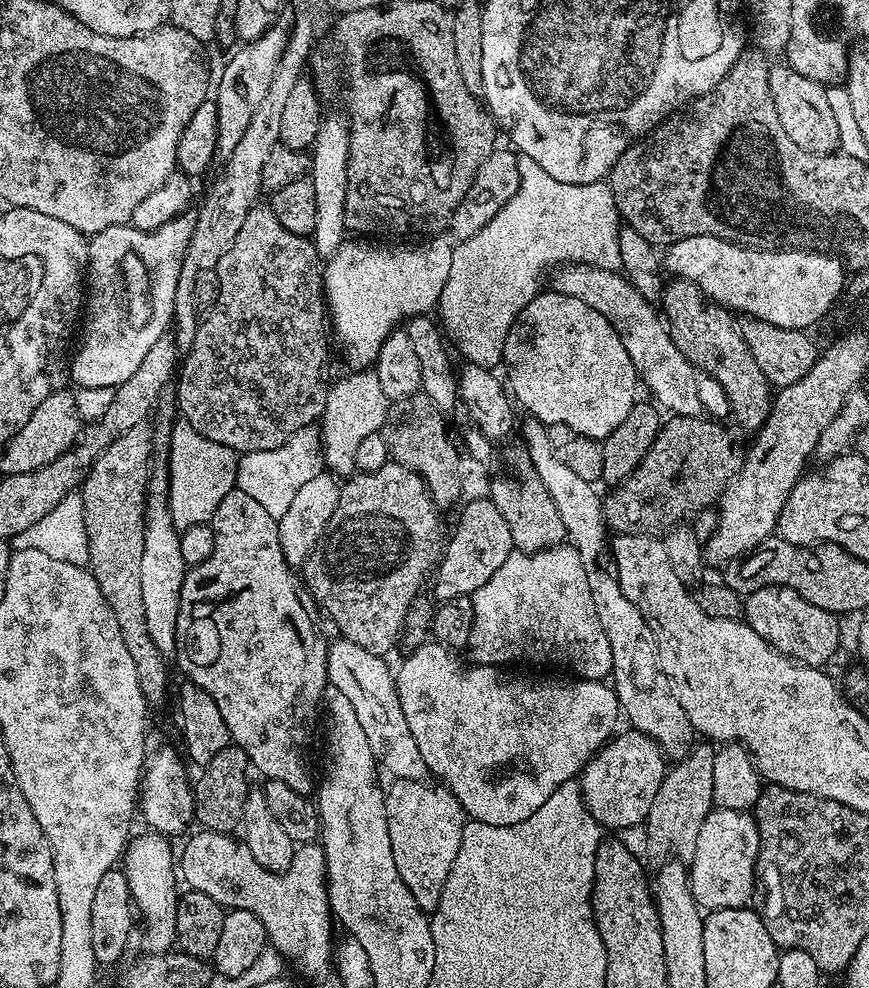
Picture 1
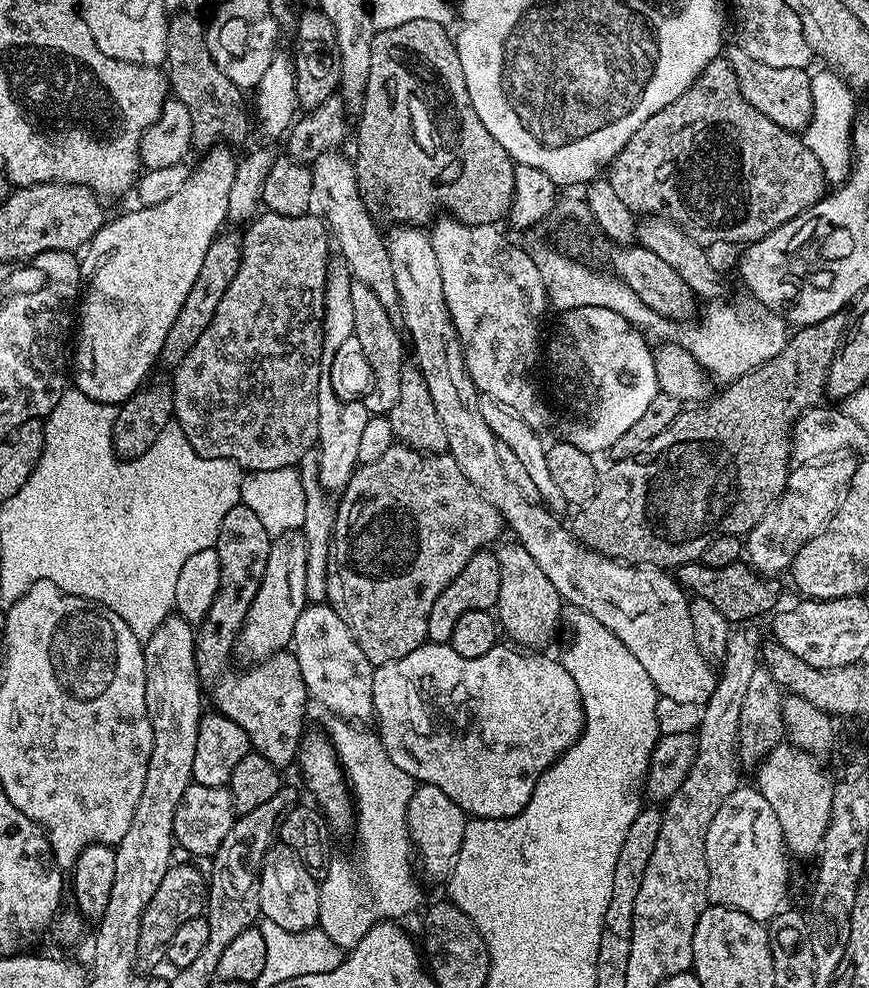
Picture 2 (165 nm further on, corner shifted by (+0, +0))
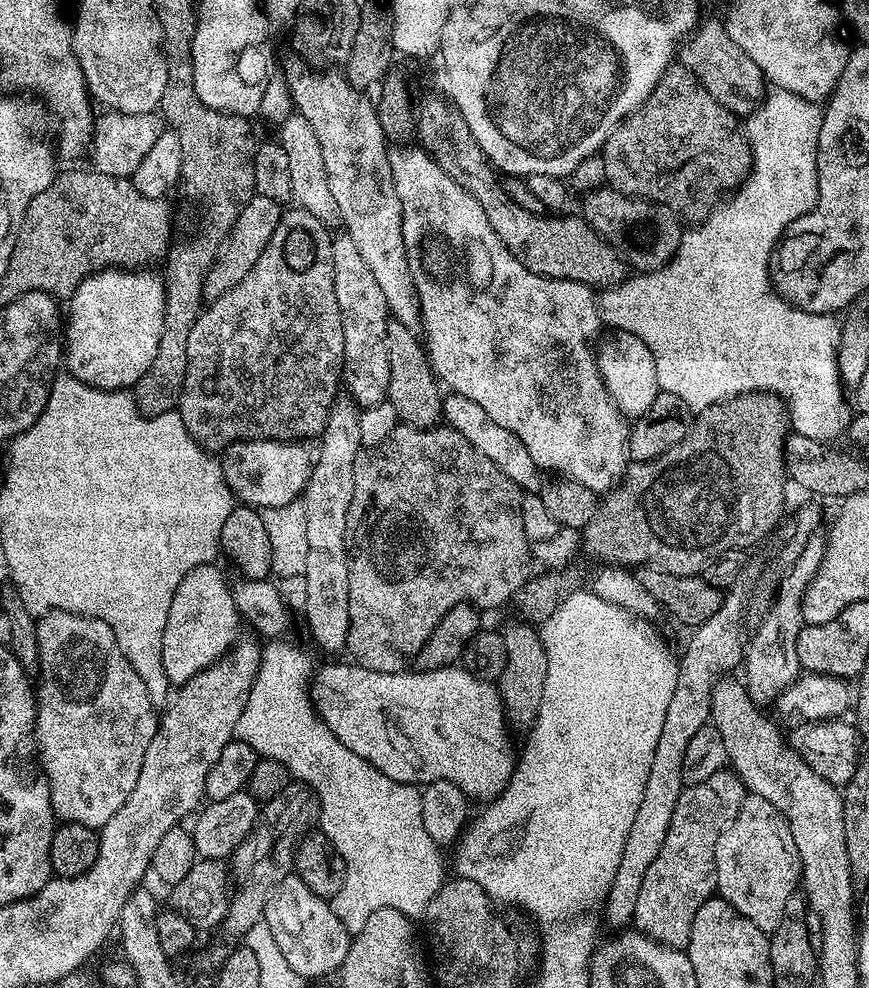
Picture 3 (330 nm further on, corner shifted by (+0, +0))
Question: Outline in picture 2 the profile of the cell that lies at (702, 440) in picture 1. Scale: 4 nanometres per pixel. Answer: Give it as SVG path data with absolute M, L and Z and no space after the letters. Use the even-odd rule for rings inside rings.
M847 311L835 312L833 316L830 318L826 318L822 322L814 322L813 324L806 324L800 327L797 327L795 331L791 333L788 337L788 341L786 342L786 346L781 352L778 353L774 358L770 358L770 362L766 362L762 366L758 366L753 372L747 372L746 374L742 374L737 380L731 381L727 386L721 387L724 388L720 393L713 395L711 399L707 401L703 406L692 406L687 410L681 411L680 416L678 418L674 418L674 422L670 422L670 426L666 426L666 430L662 430L662 434L658 434L658 438L654 438L651 442L642 449L641 452L635 452L634 454L630 454L626 458L622 458L621 460L612 460L609 463L608 473L605 471L600 478L600 484L596 487L596 493L594 494L594 498L590 498L586 503L579 505L575 509L576 517L573 518L572 524L570 523L570 531L573 536L576 537L577 540L580 541L581 544L584 545L585 548L589 548L590 550L594 550L598 554L602 554L603 556L608 556L611 560L623 560L625 562L635 562L638 564L646 564L649 566L655 566L657 568L662 568L665 570L676 570L679 569L682 564L690 564L701 559L701 556L705 550L707 550L707 546L711 543L712 540L719 538L722 535L734 535L738 537L743 537L745 534L751 530L754 526L758 526L758 522L762 522L762 518L770 509L773 504L779 500L780 495L784 493L784 487L788 484L788 473L790 471L790 461L792 459L791 450L792 446L790 443L790 437L793 435L793 429L796 421L802 416L807 410L813 409L817 407L825 399L826 389L828 387L828 371L830 370L830 366L834 362L834 358L836 357L836 351L840 349L841 344L844 343L844 337L850 327L850 316Z

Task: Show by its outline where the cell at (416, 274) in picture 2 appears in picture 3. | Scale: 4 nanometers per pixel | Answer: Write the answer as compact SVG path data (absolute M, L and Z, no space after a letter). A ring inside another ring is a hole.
M303 59L288 60L284 64L283 79L286 81L295 111L314 130L314 138L318 138L318 146L322 146L322 158L326 162L326 174L330 182L330 194L336 203L339 219L344 220L343 231L354 238L354 246L362 253L366 266L370 266L382 295L386 298L386 306L391 319L402 322L402 326L413 330L421 327L420 303L416 297L416 287L410 274L406 246L402 238L402 214L396 187L392 181L392 171L388 161L389 141L380 125L380 114L375 103L367 100L365 93L353 86L347 76L336 70L317 70L309 66Z

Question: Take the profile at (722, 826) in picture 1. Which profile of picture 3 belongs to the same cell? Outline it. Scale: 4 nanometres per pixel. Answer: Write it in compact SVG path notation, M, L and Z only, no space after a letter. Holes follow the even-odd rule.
M745 795L738 810L738 818L734 818L734 822L720 833L716 843L716 892L719 899L734 906L738 914L750 918L754 926L770 934L780 925L786 910L786 901L797 895L801 880L798 846L794 846L794 834L790 834L786 818L766 798Z

